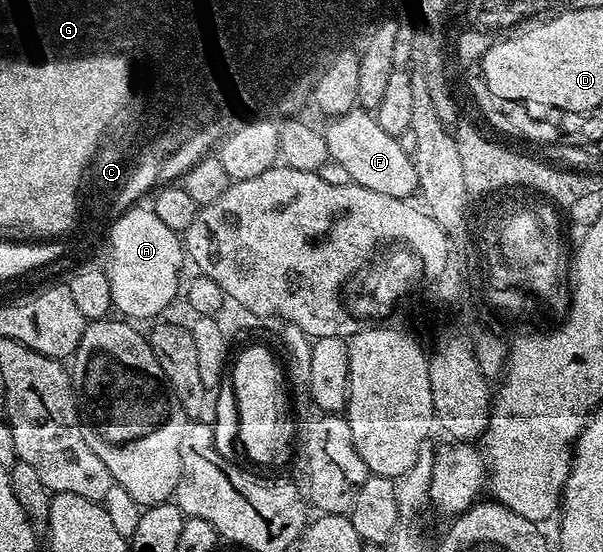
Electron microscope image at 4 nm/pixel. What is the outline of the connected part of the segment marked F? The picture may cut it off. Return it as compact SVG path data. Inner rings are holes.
M353 108L346 113L333 117L322 133L329 149L329 159L337 161L346 168L362 188L374 188L382 196L394 196L405 200L411 199L418 190L416 166L412 156L402 152L397 135L382 132L375 117L363 108Z

